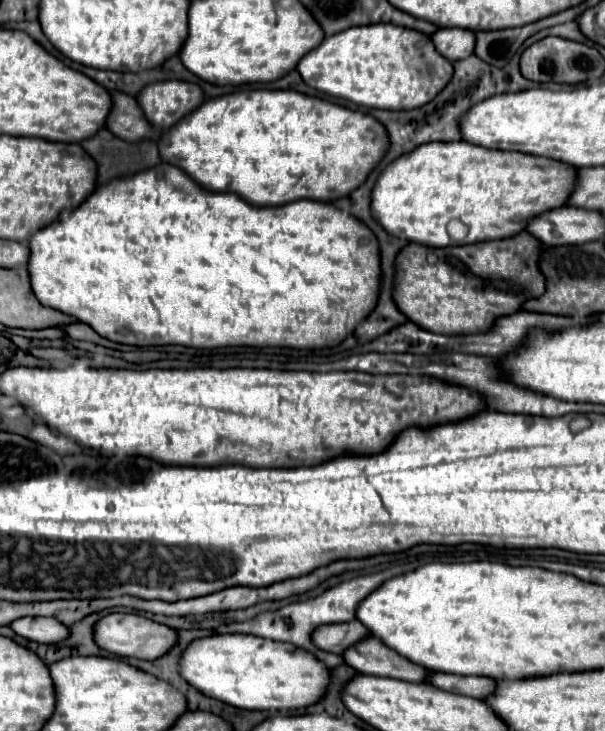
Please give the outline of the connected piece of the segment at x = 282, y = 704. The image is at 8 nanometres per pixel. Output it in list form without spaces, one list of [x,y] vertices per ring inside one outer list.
[[[220,634],[194,640],[182,656],[180,674],[202,694],[244,710],[296,710],[324,698],[330,670],[310,652],[246,634]]]

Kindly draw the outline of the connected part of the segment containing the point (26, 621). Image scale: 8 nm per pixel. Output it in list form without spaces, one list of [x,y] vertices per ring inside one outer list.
[[[22,618],[10,626],[16,634],[42,644],[56,644],[70,636],[70,628],[56,618]]]

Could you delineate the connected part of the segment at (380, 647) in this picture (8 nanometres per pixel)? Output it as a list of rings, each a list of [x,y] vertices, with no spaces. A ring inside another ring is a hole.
[[[374,636],[358,642],[354,648],[348,648],[344,660],[358,672],[370,676],[386,676],[406,682],[428,682],[430,676],[428,668],[410,662]]]

